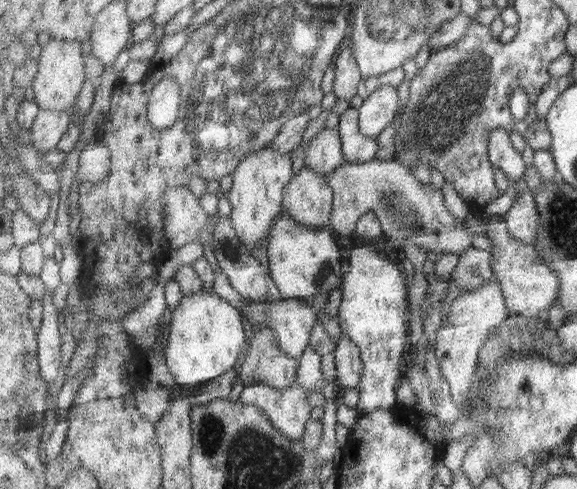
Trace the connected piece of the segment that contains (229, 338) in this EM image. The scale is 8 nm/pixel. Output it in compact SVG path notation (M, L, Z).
M214 292L185 296L172 311L165 359L180 386L200 385L228 373L246 347L246 329L240 311Z

